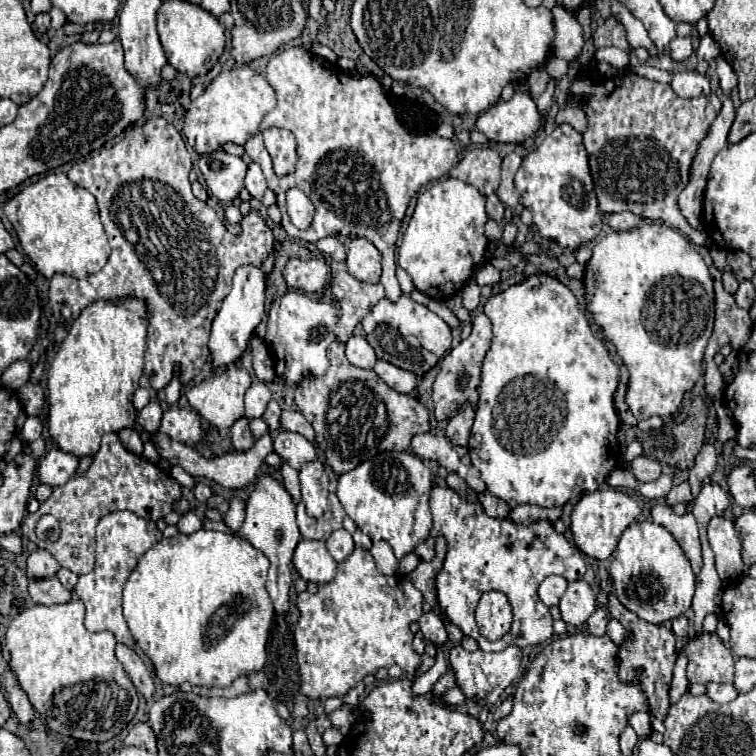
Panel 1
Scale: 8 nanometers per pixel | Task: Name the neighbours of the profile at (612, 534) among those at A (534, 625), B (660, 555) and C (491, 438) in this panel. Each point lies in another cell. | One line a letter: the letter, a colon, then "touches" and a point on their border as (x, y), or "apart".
A: touches (578, 548)
B: touches (621, 535)
C: touches (589, 492)

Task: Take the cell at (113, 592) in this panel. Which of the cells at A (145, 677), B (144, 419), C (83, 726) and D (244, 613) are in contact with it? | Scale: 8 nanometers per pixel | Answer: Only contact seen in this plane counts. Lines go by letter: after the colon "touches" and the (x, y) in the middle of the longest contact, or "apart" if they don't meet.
A: touches (125, 645)
B: apart
C: touches (88, 629)
D: touches (123, 590)

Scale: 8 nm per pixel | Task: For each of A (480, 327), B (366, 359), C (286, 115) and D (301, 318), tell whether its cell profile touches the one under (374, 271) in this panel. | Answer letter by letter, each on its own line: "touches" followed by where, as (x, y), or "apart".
A: apart
B: apart
C: touches (376, 248)
D: touches (359, 280)

